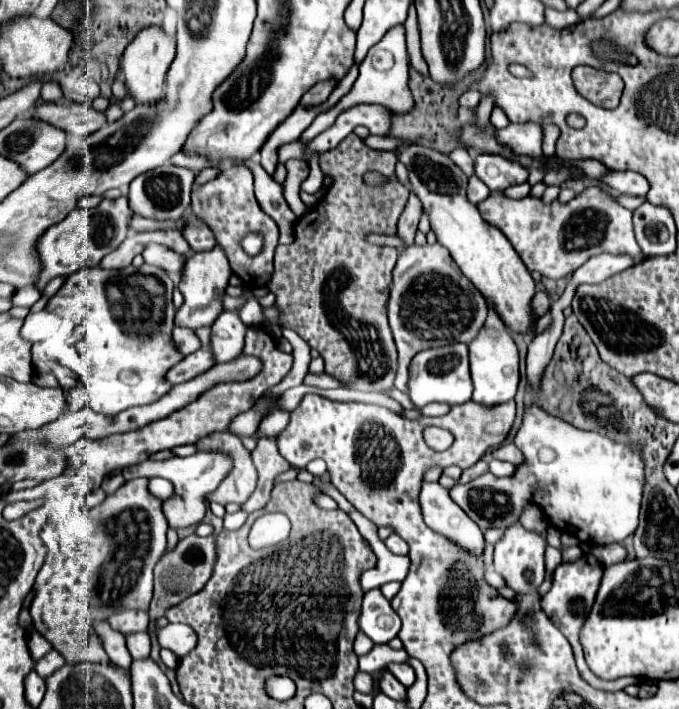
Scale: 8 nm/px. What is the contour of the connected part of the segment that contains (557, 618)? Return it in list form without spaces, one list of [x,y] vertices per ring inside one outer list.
[[[590,553],[582,555],[580,559],[572,561],[572,563],[560,563],[554,571],[554,581],[552,581],[552,589],[544,595],[542,599],[542,607],[544,611],[554,619],[556,627],[564,633],[564,637],[570,641],[572,649],[574,649],[574,657],[576,657],[576,665],[580,669],[580,675],[588,681],[588,685],[592,685],[594,689],[600,689],[600,691],[620,691],[624,689],[626,685],[634,685],[638,683],[640,679],[638,677],[620,677],[620,679],[614,679],[614,681],[602,681],[598,679],[596,675],[592,675],[592,671],[588,669],[586,661],[584,661],[584,653],[582,653],[582,645],[578,643],[578,625],[584,623],[584,619],[588,617],[590,609],[592,609],[592,603],[594,603],[594,597],[596,597],[596,591],[600,587],[600,581],[602,581],[602,575],[604,575],[604,567],[602,563]]]

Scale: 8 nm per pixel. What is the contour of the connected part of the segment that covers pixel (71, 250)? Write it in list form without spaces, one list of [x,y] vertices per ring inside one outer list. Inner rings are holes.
[[[124,195],[118,199],[102,197],[100,205],[92,211],[74,209],[72,213],[68,213],[64,221],[52,225],[38,241],[38,257],[44,265],[44,271],[40,273],[40,281],[36,287],[42,291],[46,283],[58,275],[70,275],[82,267],[98,265],[104,255],[114,251],[126,239],[130,219],[132,209],[128,207],[128,197]]]

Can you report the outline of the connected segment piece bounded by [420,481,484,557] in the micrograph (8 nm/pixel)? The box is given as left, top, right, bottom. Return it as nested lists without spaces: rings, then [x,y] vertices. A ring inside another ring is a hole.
[[[424,481],[420,505],[424,521],[430,529],[476,557],[484,553],[484,535],[480,527],[472,519],[468,519],[468,515],[450,499],[448,491],[442,485]]]

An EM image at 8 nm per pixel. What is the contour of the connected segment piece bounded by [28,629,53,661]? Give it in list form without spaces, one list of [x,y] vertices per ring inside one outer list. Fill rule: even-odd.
[[[32,629],[30,635],[28,635],[28,647],[30,647],[30,655],[32,655],[34,661],[38,661],[42,655],[46,655],[46,653],[53,648],[52,645],[36,631],[36,629]]]

